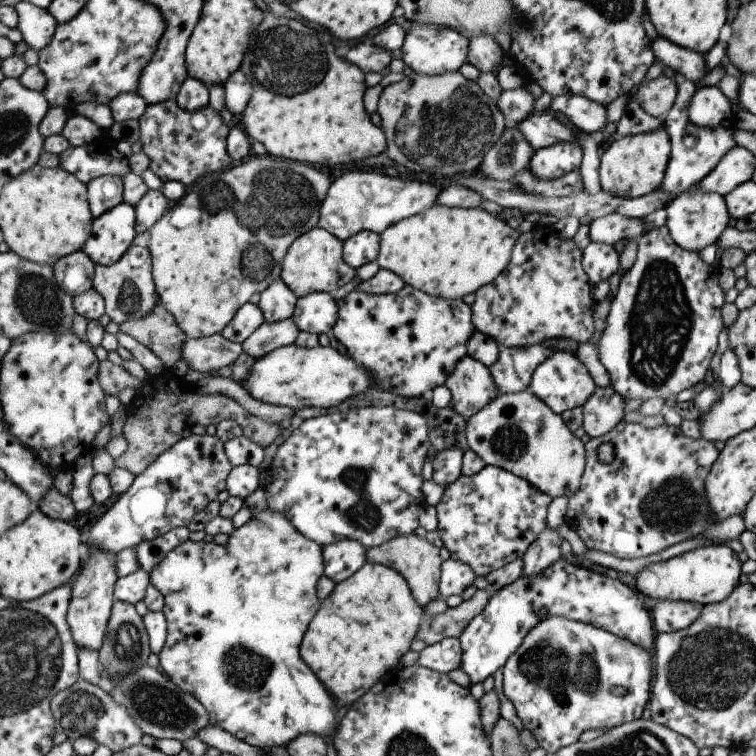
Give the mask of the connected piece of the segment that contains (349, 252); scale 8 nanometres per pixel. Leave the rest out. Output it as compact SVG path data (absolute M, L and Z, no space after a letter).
M361 231L342 242L342 259L351 268L359 268L366 262L376 260L380 236L371 231Z

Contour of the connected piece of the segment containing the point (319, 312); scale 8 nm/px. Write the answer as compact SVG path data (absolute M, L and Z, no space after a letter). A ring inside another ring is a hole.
M314 292L296 299L291 318L299 331L325 334L333 328L337 303L327 292Z

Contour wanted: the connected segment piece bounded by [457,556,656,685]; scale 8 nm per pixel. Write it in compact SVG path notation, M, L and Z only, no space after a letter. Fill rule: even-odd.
M572 556L559 557L553 564L542 570L542 574L537 573L528 577L519 575L513 582L502 586L490 595L483 610L471 619L471 622L465 626L457 638L461 647L459 669L469 677L471 685L482 682L487 676L491 676L497 668L501 668L505 664L507 658L517 650L529 630L540 620L549 617L563 617L590 624L615 636L625 638L626 641L651 652L656 632L652 628L649 611L646 611L641 603L637 592L631 586L626 586L615 578L595 573L593 567L574 559Z

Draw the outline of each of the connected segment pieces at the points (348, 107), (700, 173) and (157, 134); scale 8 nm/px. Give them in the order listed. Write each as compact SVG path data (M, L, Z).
M267 13L252 32L238 69L252 86L249 102L239 114L243 130L250 140L263 144L267 154L283 157L287 161L335 166L377 156L386 150L383 131L369 121L369 114L365 112L362 103L366 89L364 73L333 54L333 46L325 32L317 32L299 20L287 20L287 15L276 17Z
M679 73L674 74L674 81L677 85L676 97L671 108L663 116L663 128L670 142L670 153L659 189L677 196L693 188L704 176L707 176L722 156L736 144L733 138L735 127L729 128L723 125L715 128L698 127L688 119L687 105L697 88Z
M174 98L146 106L137 120L140 152L146 156L149 170L162 184L175 180L188 189L204 174L227 169L234 164L225 148L228 128L217 111L213 102L194 111L181 110Z

